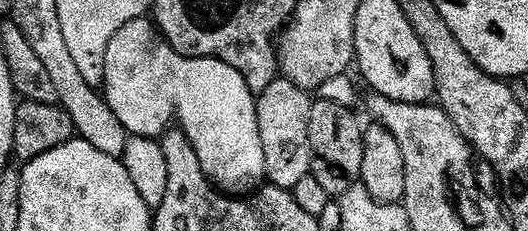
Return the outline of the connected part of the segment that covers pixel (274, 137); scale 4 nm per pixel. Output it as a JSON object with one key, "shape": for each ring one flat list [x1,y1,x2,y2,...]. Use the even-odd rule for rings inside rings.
{"shape":[[279,79,268,87,268,91,257,94,258,126,260,143,264,143,266,181,273,188,294,190,300,179,311,176,314,156,310,142,310,116,314,101,305,89,296,83]]}

